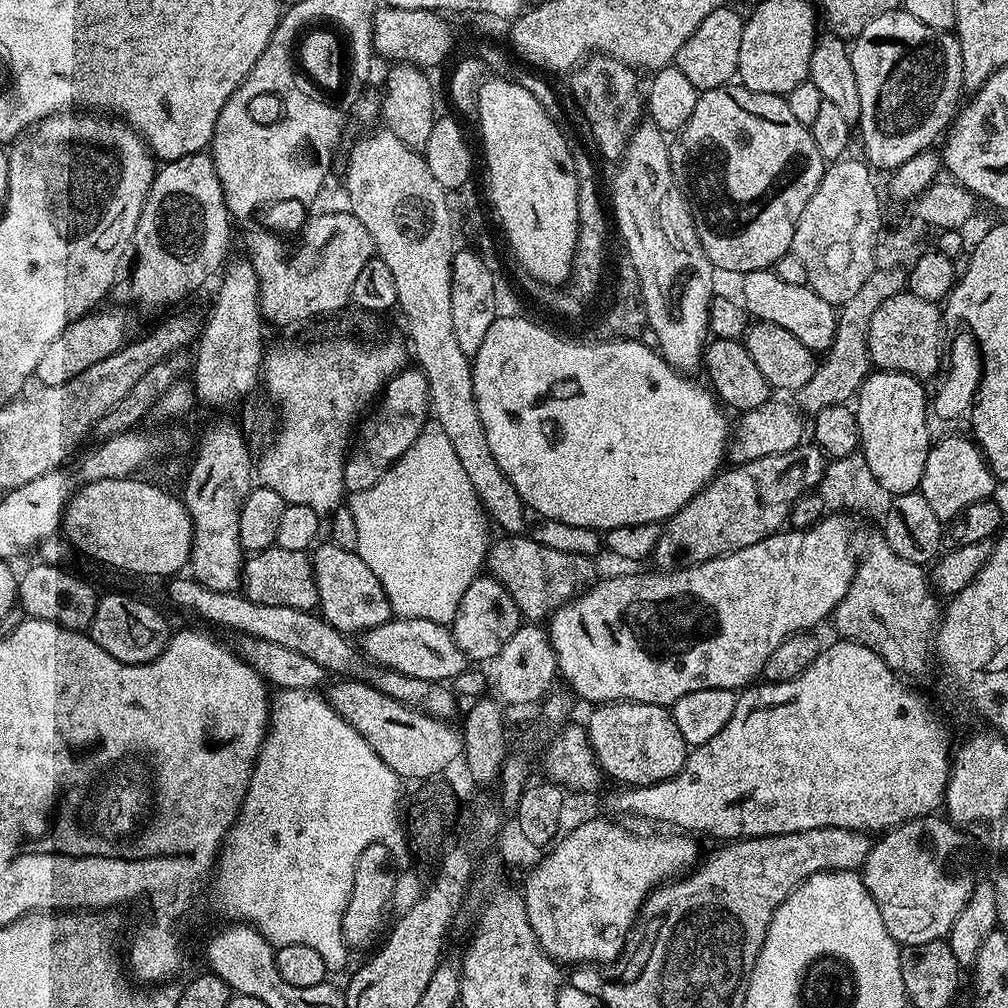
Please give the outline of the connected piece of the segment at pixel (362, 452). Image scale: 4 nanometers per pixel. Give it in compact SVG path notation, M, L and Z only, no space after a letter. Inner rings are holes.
M417 368L401 369L385 384L375 410L359 425L343 464L343 484L347 493L368 490L414 444L428 420L428 383Z

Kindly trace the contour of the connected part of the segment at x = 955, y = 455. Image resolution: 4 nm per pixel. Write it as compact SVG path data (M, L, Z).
M957 434L937 439L929 447L926 466L922 470L918 491L924 495L926 502L930 502L930 510L934 510L934 514L938 514L941 522L951 522L958 514L962 514L962 510L966 510L966 506L970 506L979 500L989 499L996 487L998 487L998 481L993 476L987 460L984 459L980 445L976 443L975 439L969 438L967 435Z

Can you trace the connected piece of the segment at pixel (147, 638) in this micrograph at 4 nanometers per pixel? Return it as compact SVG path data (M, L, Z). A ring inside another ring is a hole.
M108 592L100 596L90 635L102 650L106 650L106 654L110 654L110 658L118 658L118 662L123 664L149 664L163 654L170 639L163 614L154 605L124 592Z

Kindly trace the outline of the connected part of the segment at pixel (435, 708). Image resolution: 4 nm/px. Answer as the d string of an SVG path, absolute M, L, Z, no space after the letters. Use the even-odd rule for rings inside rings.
M188 574L177 575L169 579L167 584L168 600L174 607L181 608L182 611L189 612L208 624L217 624L218 627L229 628L232 632L241 632L239 635L244 638L253 636L262 642L274 642L274 646L286 646L286 650L295 650L297 654L318 662L318 666L322 666L325 673L337 672L335 675L340 678L363 680L365 684L382 690L382 694L408 704L411 708L419 708L428 716L447 721L453 719L458 697L451 687L431 680L410 678L401 672L372 664L366 665L368 668L365 668L361 653L357 649L356 653L348 641L351 639L327 624L324 617L315 611L294 610L290 606L262 606L258 602L250 602L250 598L239 591L210 590L208 586L202 586Z

